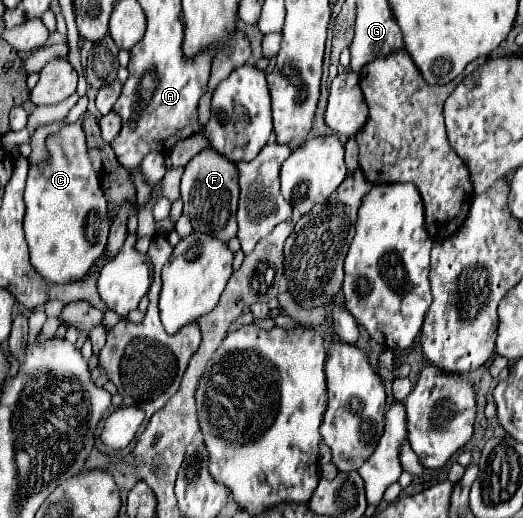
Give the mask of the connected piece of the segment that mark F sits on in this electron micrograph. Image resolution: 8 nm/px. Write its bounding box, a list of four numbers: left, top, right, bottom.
[181,147,239,241]

